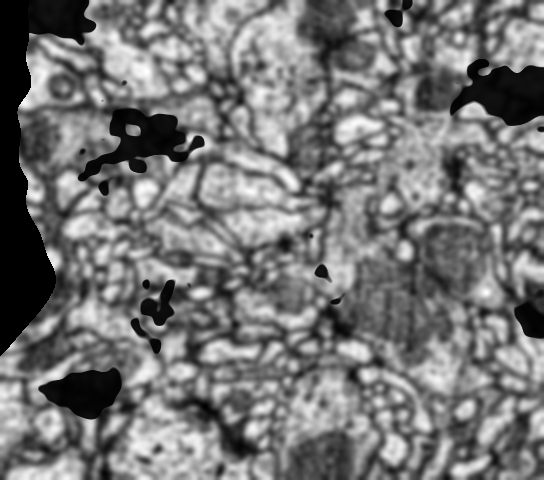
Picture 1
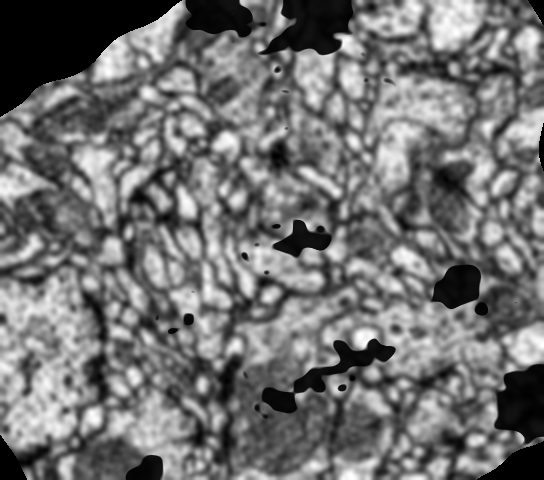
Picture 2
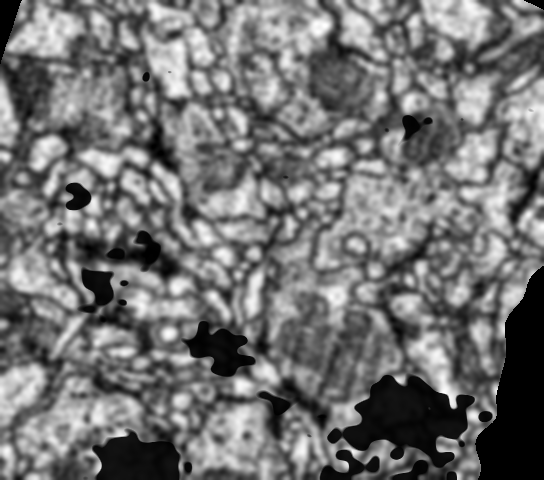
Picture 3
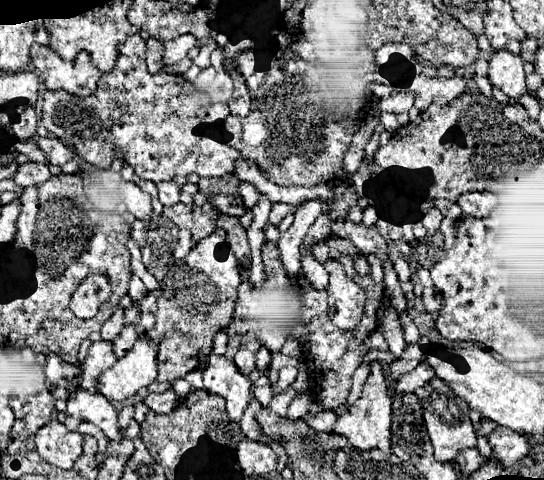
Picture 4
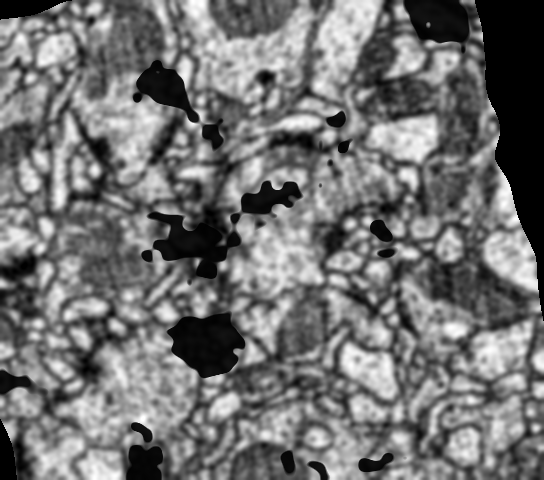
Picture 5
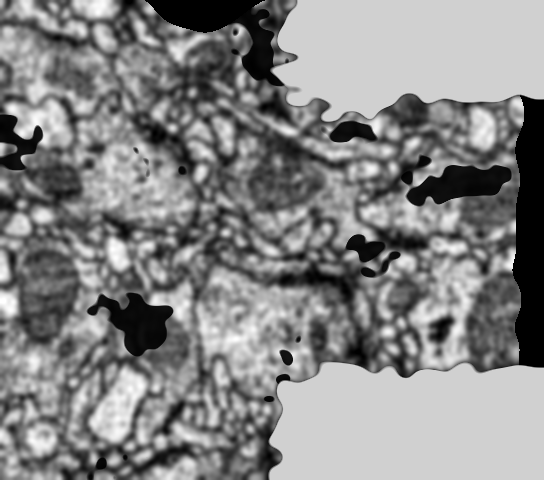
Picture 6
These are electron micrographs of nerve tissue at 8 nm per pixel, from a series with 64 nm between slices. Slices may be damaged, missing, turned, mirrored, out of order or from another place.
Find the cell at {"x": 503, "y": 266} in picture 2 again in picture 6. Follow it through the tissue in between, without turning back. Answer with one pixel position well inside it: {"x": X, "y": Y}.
{"x": 43, "y": 215}

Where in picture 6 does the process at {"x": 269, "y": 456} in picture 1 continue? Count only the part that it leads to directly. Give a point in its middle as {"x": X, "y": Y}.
{"x": 444, "y": 245}

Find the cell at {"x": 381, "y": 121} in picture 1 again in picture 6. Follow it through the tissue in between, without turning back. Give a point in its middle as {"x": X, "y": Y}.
{"x": 118, "y": 258}

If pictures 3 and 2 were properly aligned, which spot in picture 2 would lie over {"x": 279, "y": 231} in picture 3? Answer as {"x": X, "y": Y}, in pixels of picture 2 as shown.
{"x": 310, "y": 286}

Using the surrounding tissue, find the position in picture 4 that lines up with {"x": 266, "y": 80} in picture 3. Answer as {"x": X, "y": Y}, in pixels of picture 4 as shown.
{"x": 92, "y": 291}

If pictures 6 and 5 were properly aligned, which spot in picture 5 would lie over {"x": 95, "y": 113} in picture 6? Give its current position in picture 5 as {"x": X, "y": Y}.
{"x": 82, "y": 426}

